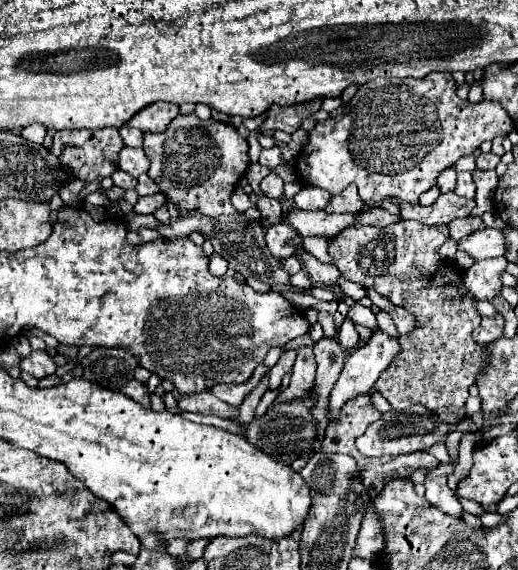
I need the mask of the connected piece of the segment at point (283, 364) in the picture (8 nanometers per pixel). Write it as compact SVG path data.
M286 349L286 351L280 355L278 363L276 363L276 365L272 367L272 371L270 371L270 383L268 383L267 390L274 390L276 387L280 387L282 377L292 371L294 357L296 357L296 351L294 351L294 349Z

